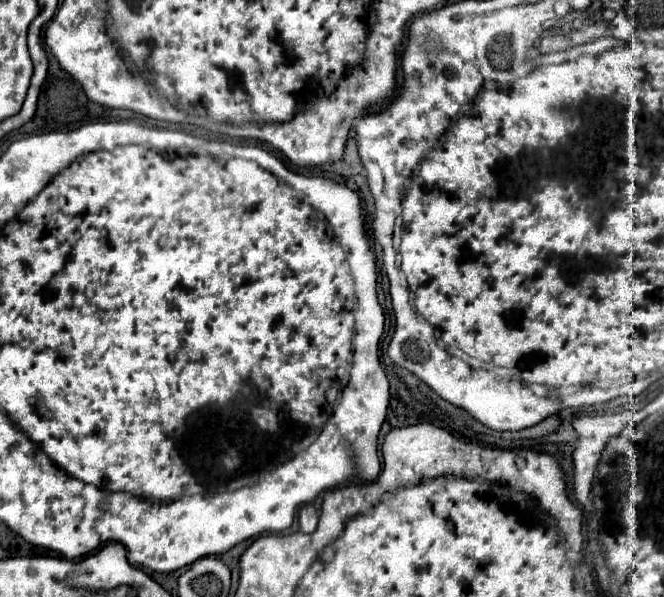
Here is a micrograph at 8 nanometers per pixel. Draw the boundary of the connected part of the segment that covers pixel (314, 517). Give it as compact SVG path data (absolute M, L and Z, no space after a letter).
M306 504L300 508L298 512L298 522L300 522L300 530L310 534L316 530L316 524L318 524L318 512L312 504Z

